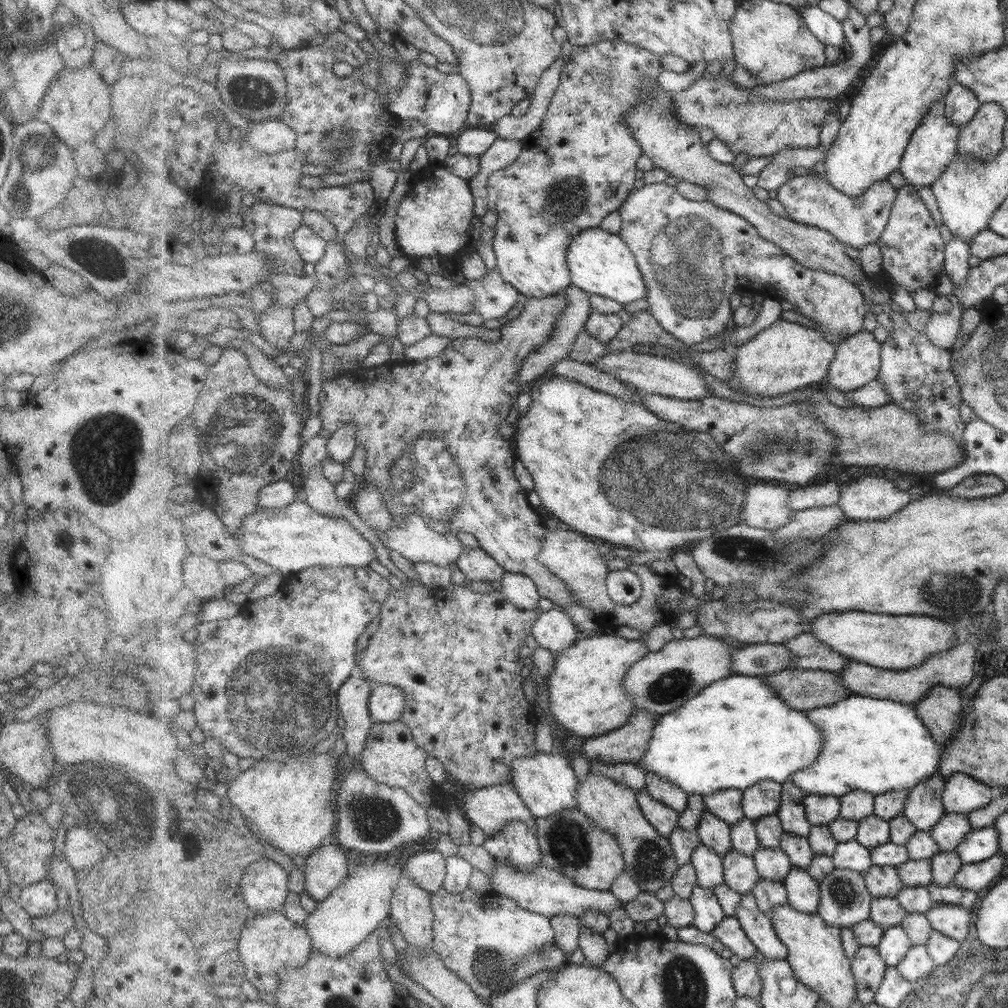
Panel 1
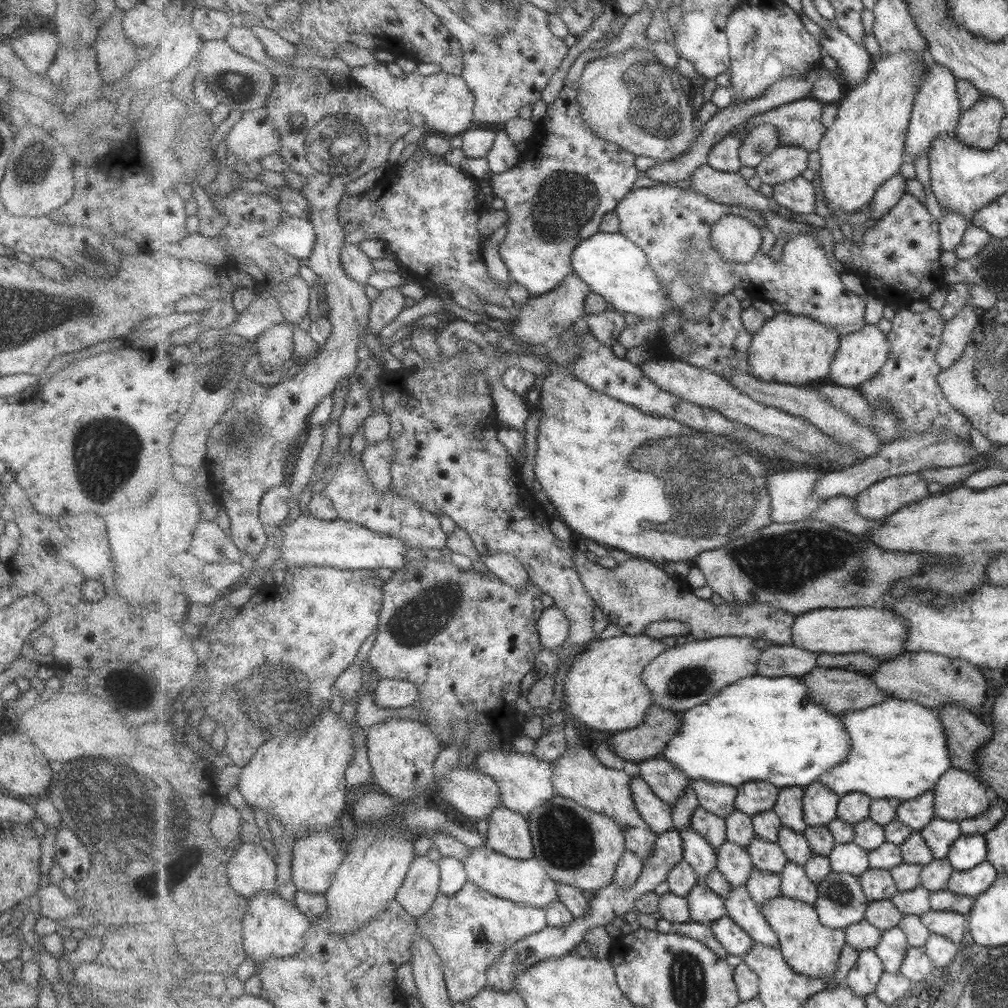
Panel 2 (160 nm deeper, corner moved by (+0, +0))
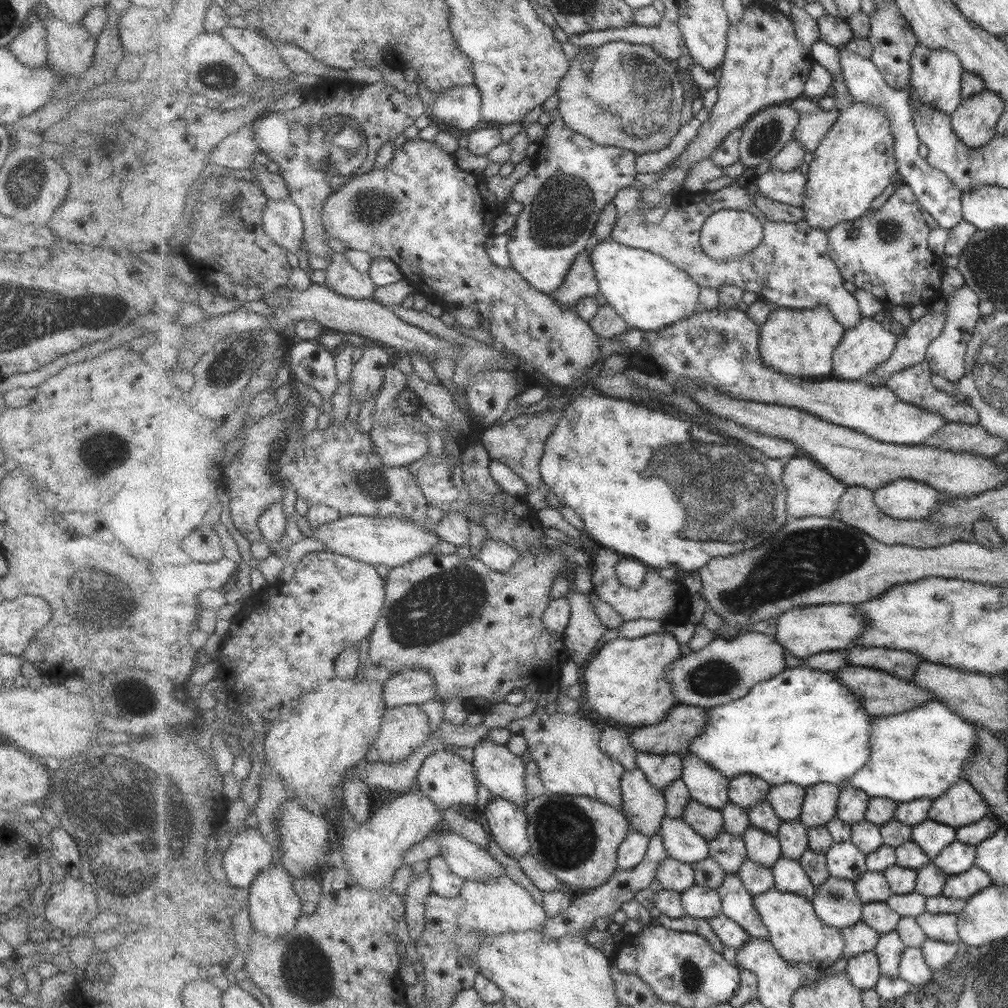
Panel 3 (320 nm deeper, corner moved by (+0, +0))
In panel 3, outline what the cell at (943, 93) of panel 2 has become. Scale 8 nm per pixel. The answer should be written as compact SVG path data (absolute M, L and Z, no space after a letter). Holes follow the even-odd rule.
M919 43L912 59L911 104L915 112L921 105L953 114L960 107L962 99L969 98L985 89L984 82L975 74L962 68L960 56L949 49L932 49Z

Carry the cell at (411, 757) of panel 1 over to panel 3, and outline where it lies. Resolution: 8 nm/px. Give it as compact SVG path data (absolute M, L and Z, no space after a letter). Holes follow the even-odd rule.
M417 705L388 708L385 717L383 717L383 722L379 738L369 750L364 762L372 764L374 762L400 763L412 756L413 752L419 751L431 740L429 716Z

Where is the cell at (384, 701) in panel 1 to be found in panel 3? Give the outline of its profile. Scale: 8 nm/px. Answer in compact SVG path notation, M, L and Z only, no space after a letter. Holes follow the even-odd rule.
M403 668L385 682L383 702L386 708L419 705L436 701L437 684L427 670Z

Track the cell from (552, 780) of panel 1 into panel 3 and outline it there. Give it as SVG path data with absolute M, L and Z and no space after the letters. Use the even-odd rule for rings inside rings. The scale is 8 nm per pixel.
M491 737L482 740L474 748L473 766L478 772L478 780L491 792L491 797L503 797L525 808L529 800L525 799L525 762L519 756L511 754L507 746L499 746Z

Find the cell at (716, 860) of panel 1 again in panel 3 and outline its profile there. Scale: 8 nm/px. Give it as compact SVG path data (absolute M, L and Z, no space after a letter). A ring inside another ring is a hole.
M665 816L656 832L663 837L668 856L686 863L696 863L710 856L710 841L701 836L683 818Z

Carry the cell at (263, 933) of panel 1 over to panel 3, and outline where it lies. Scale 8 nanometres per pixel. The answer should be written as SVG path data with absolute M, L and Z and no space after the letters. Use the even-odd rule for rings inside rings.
M275 860L268 869L256 876L249 891L251 898L249 916L252 927L264 932L273 940L279 939L280 936L292 931L304 916L302 914L302 900L296 891L293 876L281 863Z

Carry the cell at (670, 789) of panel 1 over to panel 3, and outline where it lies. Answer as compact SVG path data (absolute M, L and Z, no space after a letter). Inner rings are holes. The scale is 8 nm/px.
M639 751L636 763L648 776L648 779L662 791L674 780L681 779L684 769L682 755L668 754L658 755Z

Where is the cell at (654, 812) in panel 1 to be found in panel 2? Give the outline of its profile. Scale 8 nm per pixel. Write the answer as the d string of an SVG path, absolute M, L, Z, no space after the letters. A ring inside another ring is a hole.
M641 776L632 777L633 801L646 823L658 835L674 828L673 807L665 803Z

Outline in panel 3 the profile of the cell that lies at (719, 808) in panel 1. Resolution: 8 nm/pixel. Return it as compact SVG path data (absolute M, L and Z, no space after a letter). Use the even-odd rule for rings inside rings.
M684 755L682 779L689 787L692 799L722 811L730 802L730 778L701 757Z

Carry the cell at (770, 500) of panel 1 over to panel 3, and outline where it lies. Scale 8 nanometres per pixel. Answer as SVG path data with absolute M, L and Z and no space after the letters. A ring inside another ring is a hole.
M792 457L785 468L784 481L788 488L788 515L791 518L805 518L808 516L835 516L840 507L848 486L837 480L829 471L824 469L815 459L807 457Z

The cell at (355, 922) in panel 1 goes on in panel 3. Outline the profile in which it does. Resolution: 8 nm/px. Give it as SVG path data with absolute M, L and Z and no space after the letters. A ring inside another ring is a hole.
M415 788L374 809L370 823L357 826L353 833L342 839L344 859L352 879L368 889L387 888L386 884L391 883L397 868L405 865L402 860L407 850L443 826L443 811L437 806L430 796Z

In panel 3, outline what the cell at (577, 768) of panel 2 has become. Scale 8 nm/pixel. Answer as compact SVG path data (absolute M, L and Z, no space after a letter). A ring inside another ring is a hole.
M556 713L552 716L547 714L535 714L527 718L514 721L508 726L515 735L521 735L526 740L528 751L531 760L533 760L539 768L539 777L546 792L575 795L575 796L590 796L598 801L605 801L615 808L619 808L623 814L623 796L622 796L622 776L626 771L624 764L621 761L609 758L600 748L602 732L597 728L597 724L581 716L569 716L569 714Z

